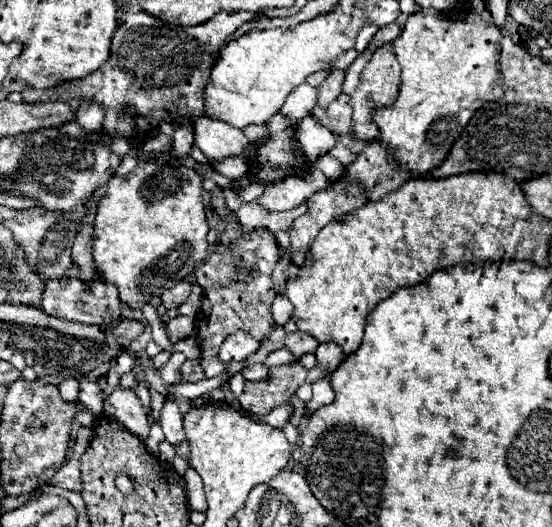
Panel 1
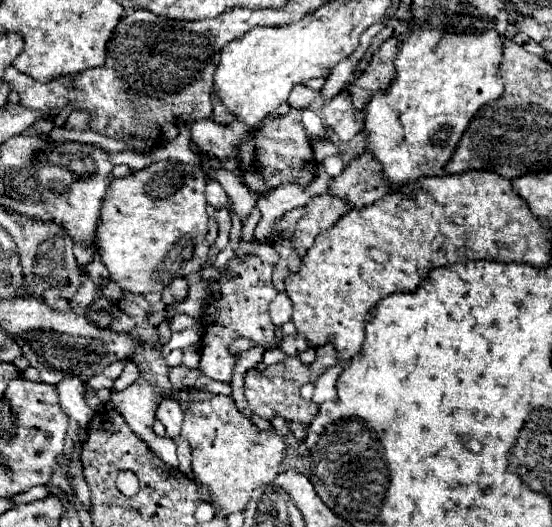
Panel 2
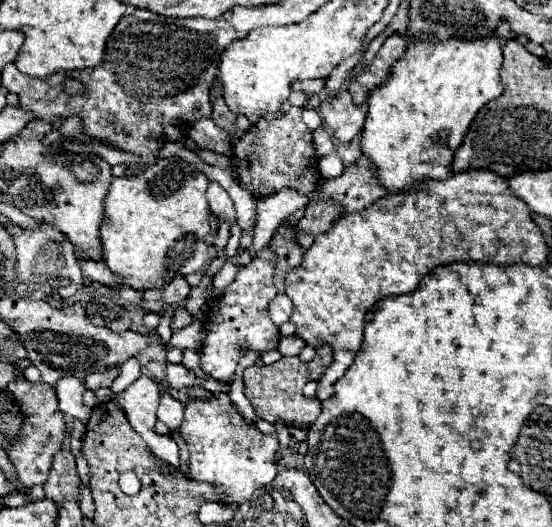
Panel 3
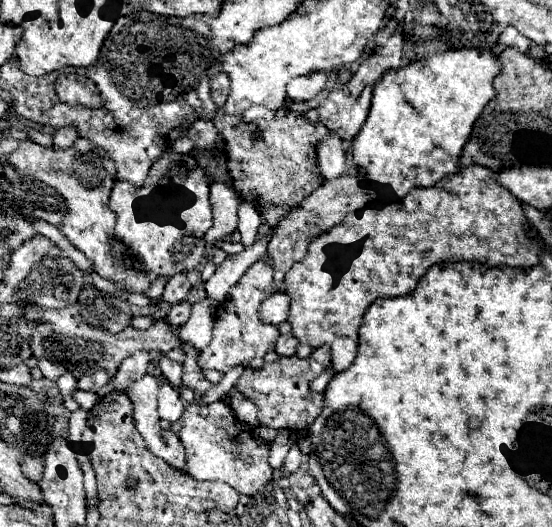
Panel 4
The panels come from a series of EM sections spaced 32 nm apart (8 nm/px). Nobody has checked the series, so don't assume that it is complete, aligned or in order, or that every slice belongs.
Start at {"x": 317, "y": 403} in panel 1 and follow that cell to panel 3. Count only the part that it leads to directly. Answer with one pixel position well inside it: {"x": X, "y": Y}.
{"x": 382, "y": 253}

